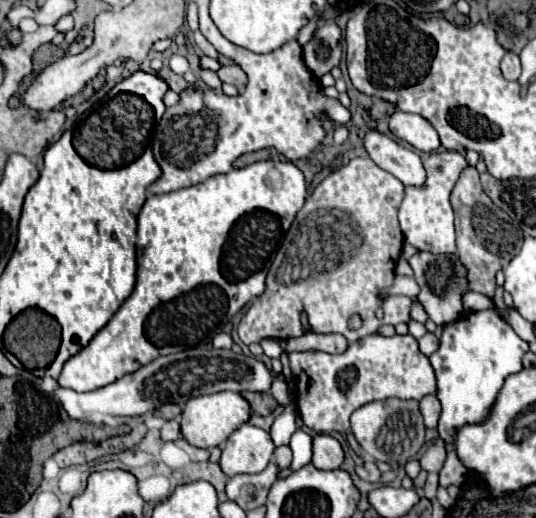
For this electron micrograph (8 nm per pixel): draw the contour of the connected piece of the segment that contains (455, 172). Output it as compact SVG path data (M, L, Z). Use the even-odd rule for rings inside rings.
M435 151L425 161L427 183L423 187L405 187L405 199L399 207L399 225L405 235L405 241L411 243L417 251L431 251L431 253L455 253L455 229L453 229L453 209L449 203L449 195L453 185L457 183L461 171L467 167L463 163L463 155L457 151Z

